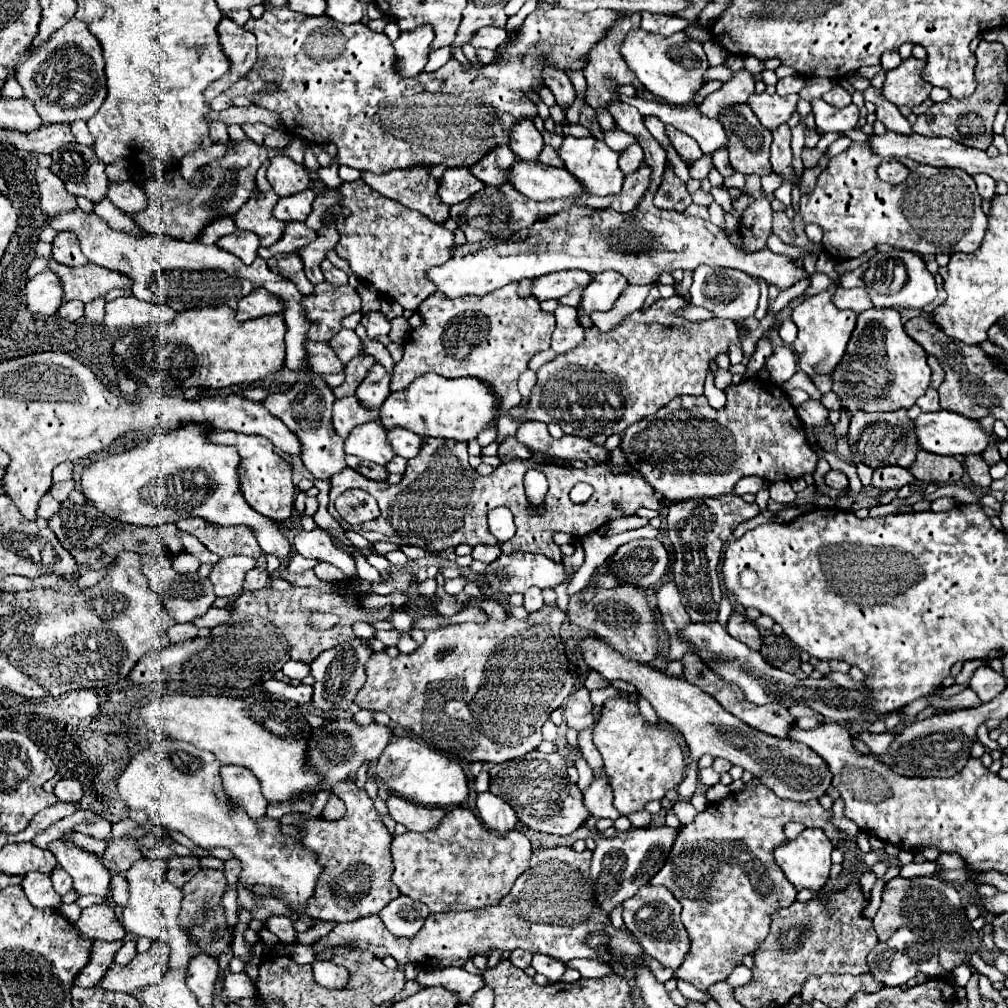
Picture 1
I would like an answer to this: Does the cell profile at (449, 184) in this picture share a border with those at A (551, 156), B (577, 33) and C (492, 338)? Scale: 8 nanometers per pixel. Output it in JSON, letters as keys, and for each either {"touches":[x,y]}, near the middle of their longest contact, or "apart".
{"A":"apart","B":{"touches":[459,166]},"C":"apart"}

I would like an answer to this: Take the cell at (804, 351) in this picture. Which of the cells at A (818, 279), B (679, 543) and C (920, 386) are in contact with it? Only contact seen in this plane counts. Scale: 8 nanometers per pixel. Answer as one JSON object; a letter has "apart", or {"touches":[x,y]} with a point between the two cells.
{"A":{"touches":[820,292]},"B":"apart","C":{"touches":[846,346]}}

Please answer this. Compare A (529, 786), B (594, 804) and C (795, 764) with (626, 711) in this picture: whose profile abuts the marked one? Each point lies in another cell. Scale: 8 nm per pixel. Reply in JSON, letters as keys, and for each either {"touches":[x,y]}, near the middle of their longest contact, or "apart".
{"A":"apart","B":{"touches":[612,793]},"C":{"touches":[684,774]}}

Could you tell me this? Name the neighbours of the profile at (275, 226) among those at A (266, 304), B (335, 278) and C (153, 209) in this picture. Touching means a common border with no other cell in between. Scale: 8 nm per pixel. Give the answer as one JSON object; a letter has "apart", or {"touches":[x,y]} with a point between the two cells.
{"A":"apart","B":"apart","C":{"touches":[243,205]}}

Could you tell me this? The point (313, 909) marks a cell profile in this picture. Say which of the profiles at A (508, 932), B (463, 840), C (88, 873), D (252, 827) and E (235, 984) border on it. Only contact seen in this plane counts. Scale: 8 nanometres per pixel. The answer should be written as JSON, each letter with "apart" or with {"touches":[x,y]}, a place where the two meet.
{"A":{"touches":[357,918]},"B":{"touches":[393,867]},"C":"apart","D":{"touches":[316,863]},"E":"apart"}

